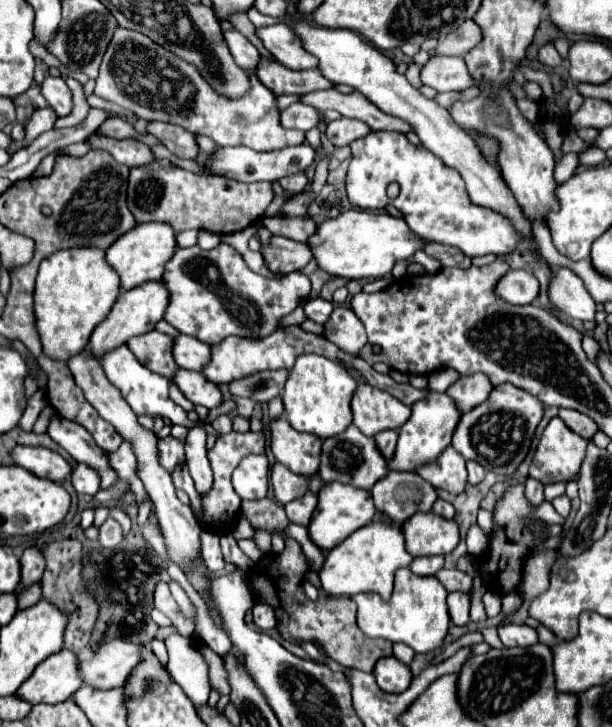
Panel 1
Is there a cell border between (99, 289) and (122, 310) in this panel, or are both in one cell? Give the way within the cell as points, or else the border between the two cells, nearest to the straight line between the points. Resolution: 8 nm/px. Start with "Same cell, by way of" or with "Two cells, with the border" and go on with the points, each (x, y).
Two cells, with the border (87, 347), (93, 329), (107, 318), (121, 291)

